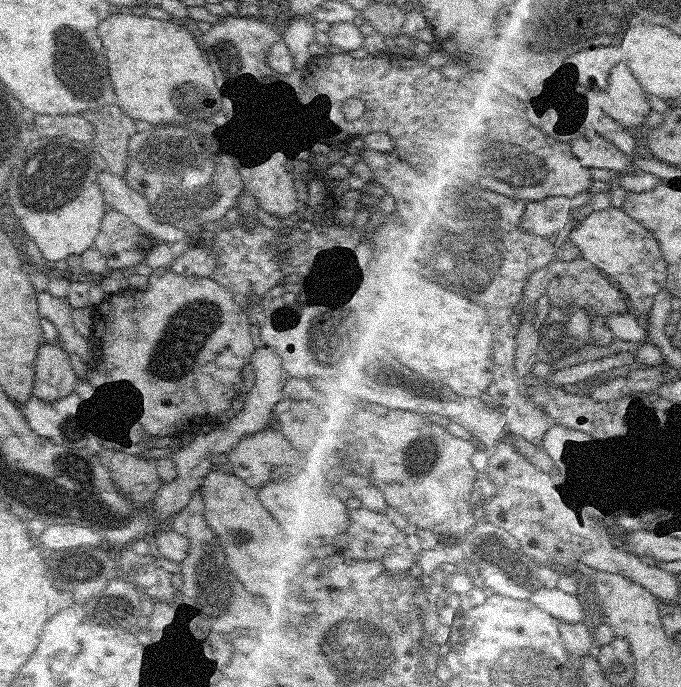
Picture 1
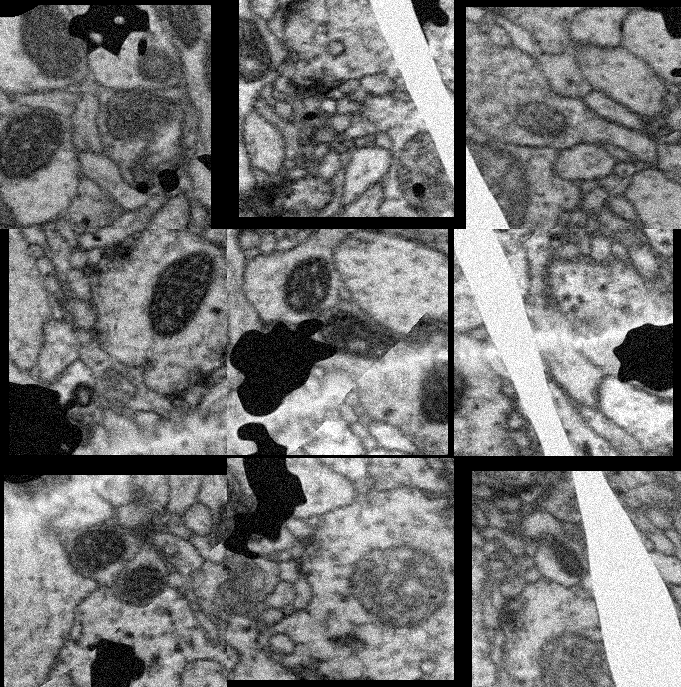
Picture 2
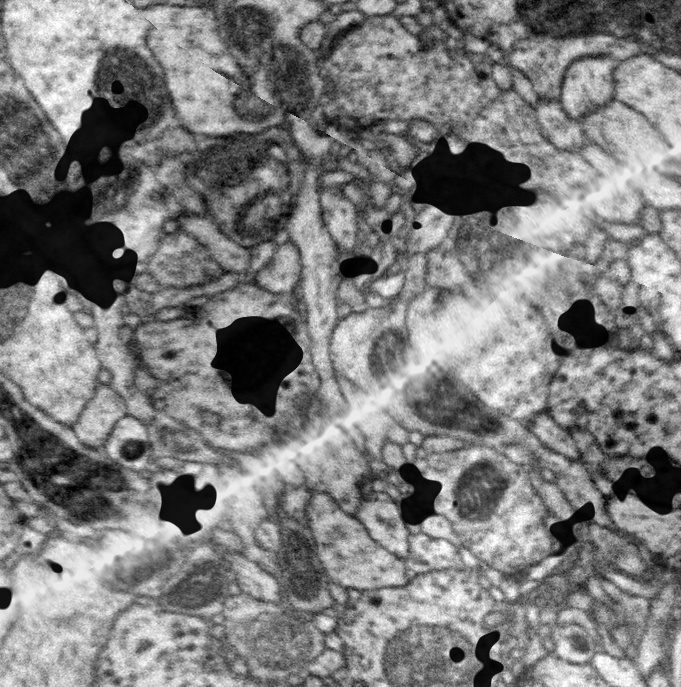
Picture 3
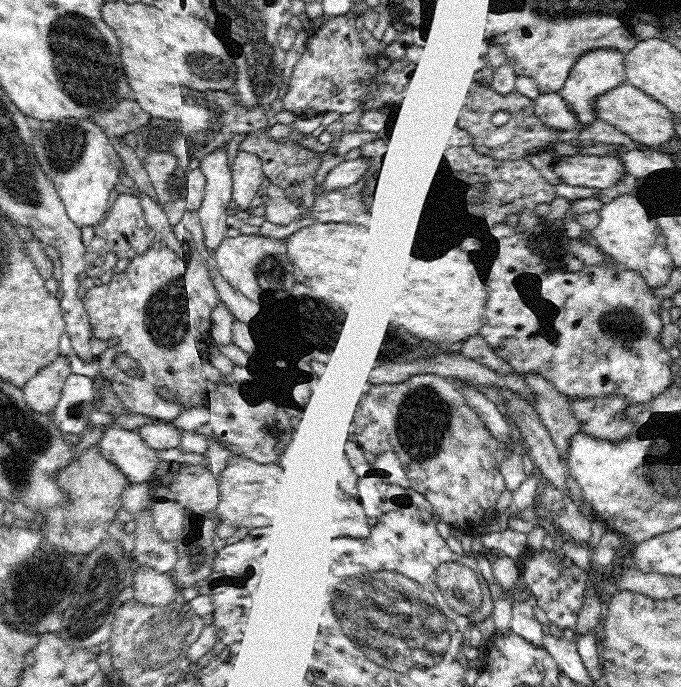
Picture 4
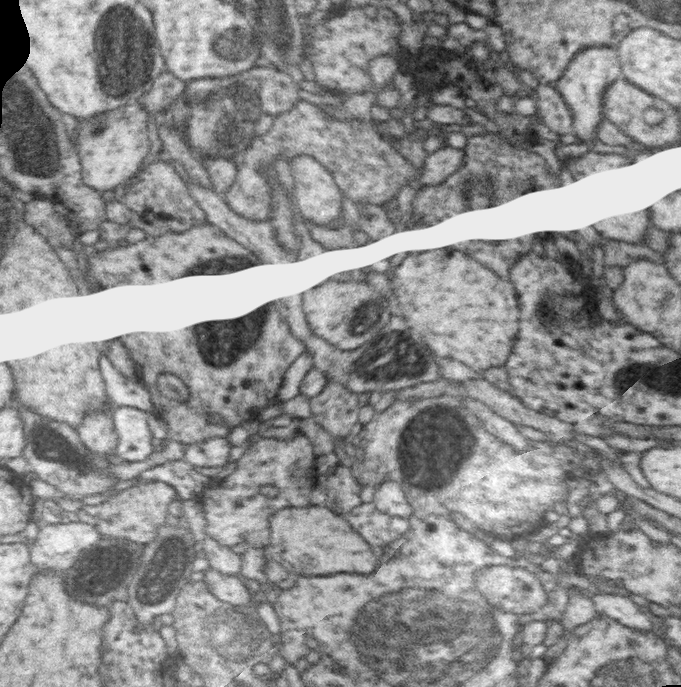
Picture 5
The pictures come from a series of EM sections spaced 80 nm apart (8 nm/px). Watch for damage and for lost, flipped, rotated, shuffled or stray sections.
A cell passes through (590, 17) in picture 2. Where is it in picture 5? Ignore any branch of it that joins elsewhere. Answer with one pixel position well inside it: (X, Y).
(589, 75)

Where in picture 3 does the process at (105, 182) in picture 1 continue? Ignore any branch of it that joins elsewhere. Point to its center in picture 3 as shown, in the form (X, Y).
(233, 259)

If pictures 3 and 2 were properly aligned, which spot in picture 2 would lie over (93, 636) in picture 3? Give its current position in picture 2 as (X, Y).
(56, 629)

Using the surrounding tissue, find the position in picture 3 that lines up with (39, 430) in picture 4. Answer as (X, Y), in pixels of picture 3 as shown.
(97, 470)

